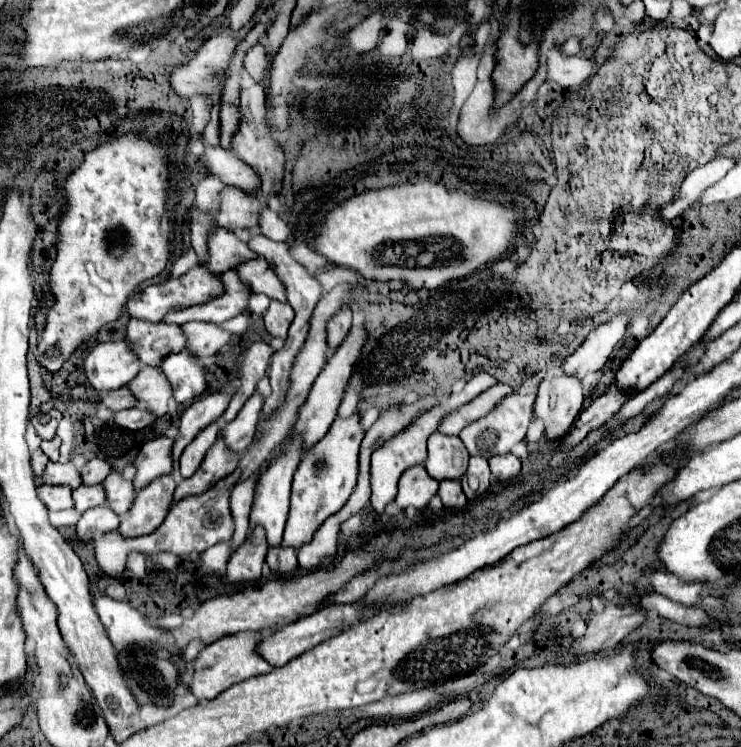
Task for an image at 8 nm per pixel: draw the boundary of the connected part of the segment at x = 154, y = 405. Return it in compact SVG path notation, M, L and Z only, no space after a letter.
M143 367L137 377L129 383L129 389L139 399L139 405L151 411L155 417L165 415L169 409L169 401L173 399L169 381L165 381L161 369L155 367Z

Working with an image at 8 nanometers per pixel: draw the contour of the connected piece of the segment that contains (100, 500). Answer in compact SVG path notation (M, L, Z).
M79 485L77 491L73 491L75 509L79 513L85 513L91 507L105 503L105 489L103 485Z

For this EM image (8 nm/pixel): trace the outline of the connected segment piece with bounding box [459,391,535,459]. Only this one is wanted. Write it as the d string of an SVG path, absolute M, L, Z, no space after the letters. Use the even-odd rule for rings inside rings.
M511 393L509 397L505 397L505 401L497 403L497 409L493 409L493 413L487 413L485 417L481 417L481 421L473 421L473 425L467 425L459 437L465 443L467 451L471 455L483 455L485 459L493 457L493 455L505 455L511 451L511 447L519 441L523 441L525 433L527 433L527 425L533 419L533 403L535 403L535 393Z

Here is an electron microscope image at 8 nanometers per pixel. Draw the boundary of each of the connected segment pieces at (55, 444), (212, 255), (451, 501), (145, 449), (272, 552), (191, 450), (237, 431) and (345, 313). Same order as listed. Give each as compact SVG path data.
M57 435L51 441L41 441L41 449L45 451L45 455L51 461L57 461L59 459L59 445L61 445L61 439Z
M223 227L213 229L209 235L209 261L205 265L209 271L225 273L249 259L257 259L257 253L251 255L251 249L245 241Z
M441 481L437 493L447 509L463 509L467 505L467 497L457 481Z
M165 435L155 437L141 447L141 451L135 459L135 467L137 467L137 475L133 479L135 489L141 489L149 481L173 471L171 449L173 449L173 439L165 437Z
M269 547L265 561L273 571L279 571L283 575L289 575L297 569L297 555L293 547Z
M211 423L207 429L203 429L203 431L191 441L189 447L185 447L185 451L183 451L181 459L179 459L181 477L191 477L191 475L199 469L199 465L201 465L207 449L215 443L217 435L219 435L219 427L217 427L215 423Z
M255 391L249 397L249 401L243 405L243 409L239 411L239 415L235 417L235 421L227 423L227 427L223 429L223 439L225 439L225 443L233 451L245 453L245 449L255 439L255 431L257 431L257 421L259 421L259 415L261 415L261 407L263 407L263 397Z
M341 309L329 323L327 323L327 341L329 341L329 347L337 349L343 339L347 337L351 329L351 309Z

